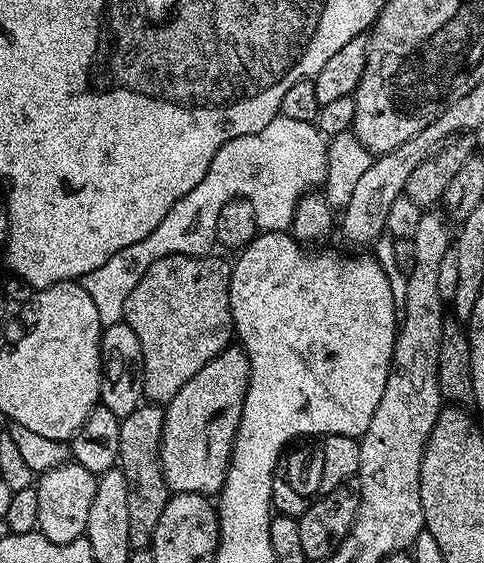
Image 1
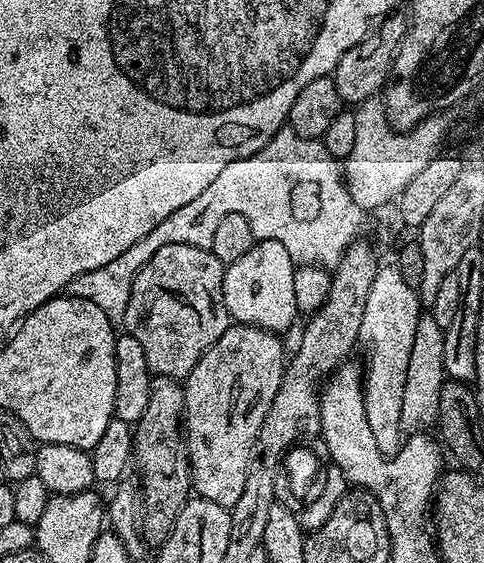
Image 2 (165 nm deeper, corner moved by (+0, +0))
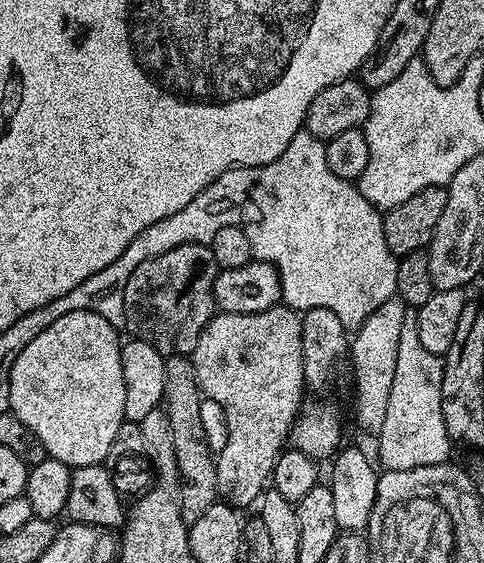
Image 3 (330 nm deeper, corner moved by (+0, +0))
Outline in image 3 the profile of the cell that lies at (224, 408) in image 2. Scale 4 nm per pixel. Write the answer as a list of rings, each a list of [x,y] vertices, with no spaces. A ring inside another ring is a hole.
[[[287,306],[267,308],[261,312],[220,312],[212,317],[212,321],[202,330],[198,338],[198,346],[190,353],[190,359],[196,371],[196,382],[200,386],[201,393],[212,400],[218,398],[236,398],[237,406],[230,410],[232,422],[228,432],[228,440],[221,452],[215,457],[216,461],[216,490],[227,503],[237,510],[244,510],[247,504],[255,505],[260,497],[264,495],[272,479],[272,471],[278,462],[280,453],[285,451],[290,440],[292,424],[300,414],[300,409],[305,403],[306,385],[304,383],[304,363],[302,362],[302,326],[300,325],[301,313]]]

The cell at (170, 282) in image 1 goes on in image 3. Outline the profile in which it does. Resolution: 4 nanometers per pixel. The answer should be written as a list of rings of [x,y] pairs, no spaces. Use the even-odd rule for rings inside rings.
[[[206,244],[174,246],[174,250],[142,262],[130,274],[130,282],[126,282],[127,331],[132,331],[129,333],[137,340],[150,342],[166,358],[188,356],[198,346],[202,330],[217,315],[214,298],[217,271],[212,249]]]

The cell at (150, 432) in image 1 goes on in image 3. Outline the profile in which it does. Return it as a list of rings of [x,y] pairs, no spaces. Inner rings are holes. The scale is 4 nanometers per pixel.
[[[169,356],[164,361],[166,366],[166,386],[164,387],[163,407],[170,418],[174,454],[178,458],[178,470],[182,487],[180,505],[182,518],[189,526],[198,522],[212,504],[217,503],[216,461],[214,452],[208,449],[208,432],[204,429],[204,408],[200,405],[202,393],[196,382],[196,371],[188,356]]]

